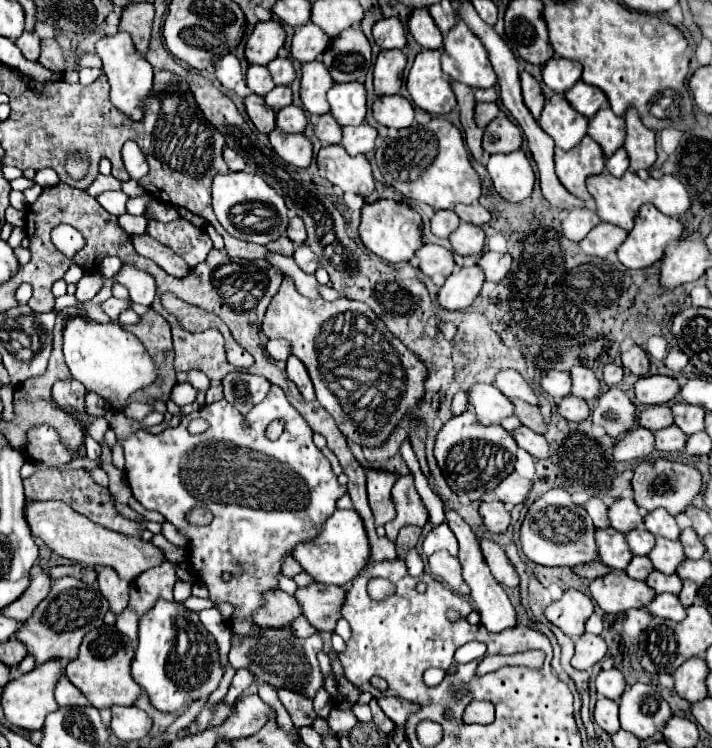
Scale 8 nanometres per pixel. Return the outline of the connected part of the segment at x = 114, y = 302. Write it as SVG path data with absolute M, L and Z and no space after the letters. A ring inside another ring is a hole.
M108 298L104 304L102 304L102 310L112 318L112 320L118 320L118 316L122 314L122 312L126 312L128 308L132 306L132 300L130 298L124 298L124 300L120 300L120 298Z

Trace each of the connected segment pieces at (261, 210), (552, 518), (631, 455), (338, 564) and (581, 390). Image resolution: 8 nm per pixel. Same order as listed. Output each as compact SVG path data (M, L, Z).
M228 172L228 174L220 174L214 178L212 182L212 208L214 214L218 218L218 222L222 224L222 228L240 240L248 240L254 244L268 244L276 238L282 236L282 232L286 232L286 224L288 224L288 208L282 200L282 196L268 186L260 176L256 174L248 174L248 172Z
M554 488L540 496L530 508L520 526L520 546L528 560L540 566L580 566L596 558L594 548L594 524L582 506L570 500L570 494L562 488Z
M632 426L622 438L614 440L612 456L618 462L628 462L636 458L644 458L654 450L652 446L652 432L640 426Z
M334 510L332 516L322 524L316 538L308 542L300 542L292 548L292 558L310 574L316 582L344 586L352 582L368 562L368 538L364 532L364 524L354 510Z
M574 366L570 370L570 378L572 378L572 390L570 394L582 400L594 400L600 394L600 382L596 380L594 372L588 370L586 366Z

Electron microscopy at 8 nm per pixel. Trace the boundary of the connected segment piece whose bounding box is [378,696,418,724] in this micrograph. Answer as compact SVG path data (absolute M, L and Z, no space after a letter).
M386 696L378 698L378 706L384 710L384 714L394 724L404 724L406 718L408 718L408 714L418 710L418 706L414 706L414 704L408 704L404 700L400 700L400 698L386 698Z

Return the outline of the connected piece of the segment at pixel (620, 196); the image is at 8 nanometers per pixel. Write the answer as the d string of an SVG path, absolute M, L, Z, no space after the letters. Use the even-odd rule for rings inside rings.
M602 172L598 176L588 176L586 178L586 186L588 186L588 192L592 194L592 198L596 202L596 214L598 214L598 218L602 222L620 226L622 230L632 230L634 216L636 216L638 208L642 204L646 204L646 202L654 204L666 216L678 216L678 214L686 212L688 206L690 206L688 192L680 184L680 180L676 180L674 176L662 176L662 178L642 180L634 172L624 172L622 178L614 178L612 174Z

